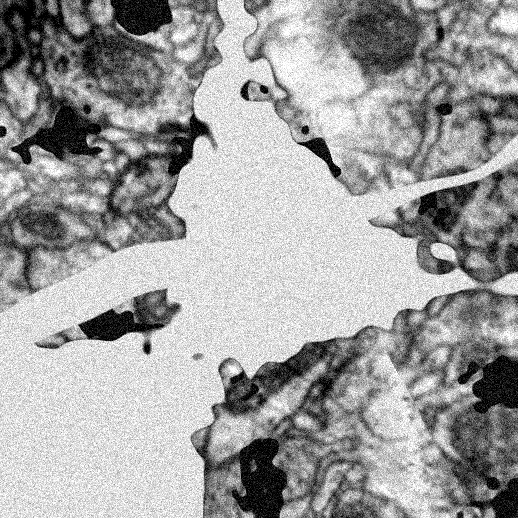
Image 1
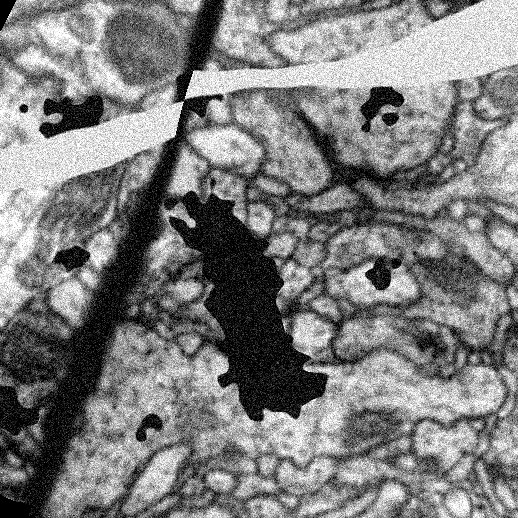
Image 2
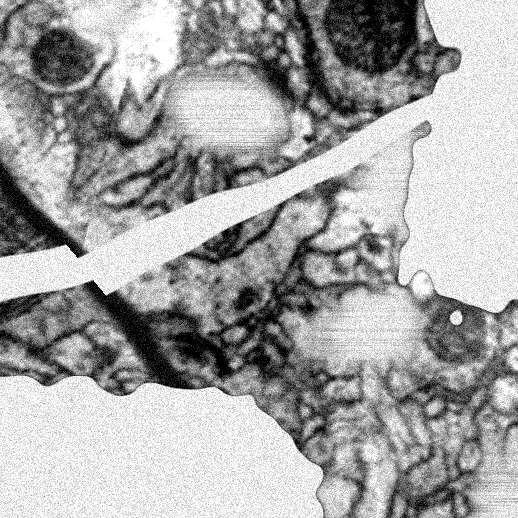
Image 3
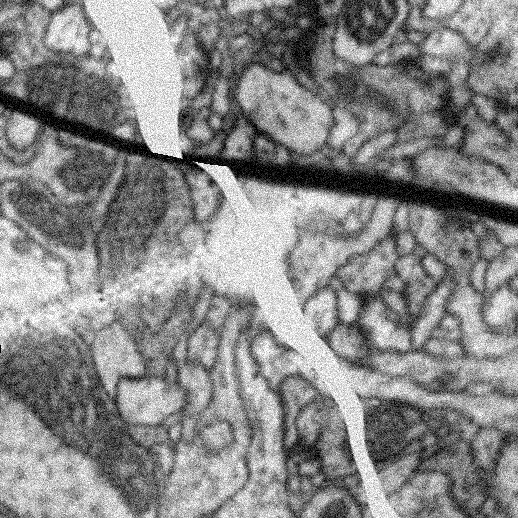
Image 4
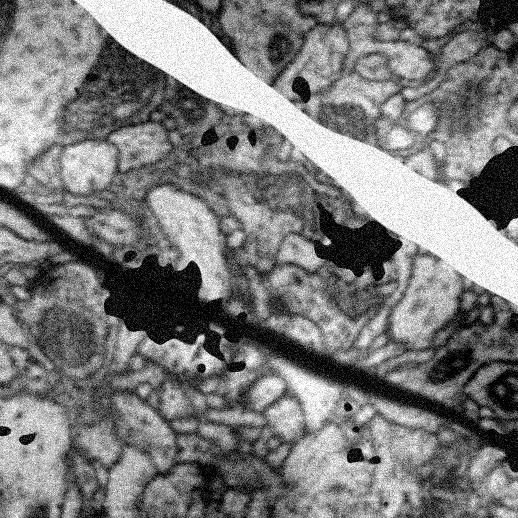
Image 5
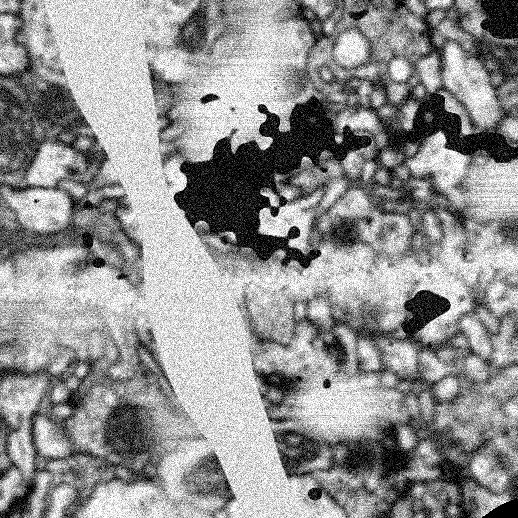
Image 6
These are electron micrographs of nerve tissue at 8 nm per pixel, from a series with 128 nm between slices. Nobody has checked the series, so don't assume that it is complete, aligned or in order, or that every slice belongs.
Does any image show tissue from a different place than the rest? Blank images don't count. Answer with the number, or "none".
2

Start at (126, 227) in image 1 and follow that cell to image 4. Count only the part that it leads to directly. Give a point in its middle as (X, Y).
(139, 242)

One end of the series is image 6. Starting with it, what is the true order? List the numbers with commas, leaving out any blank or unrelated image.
6, 5, 4, 3, 1

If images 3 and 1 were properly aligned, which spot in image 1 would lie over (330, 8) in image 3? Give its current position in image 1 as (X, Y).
(100, 101)

